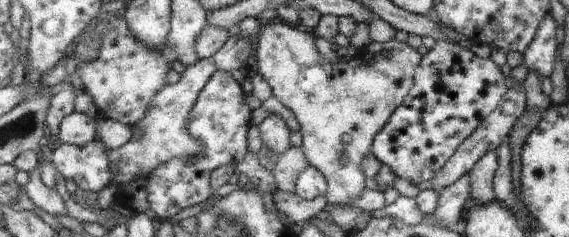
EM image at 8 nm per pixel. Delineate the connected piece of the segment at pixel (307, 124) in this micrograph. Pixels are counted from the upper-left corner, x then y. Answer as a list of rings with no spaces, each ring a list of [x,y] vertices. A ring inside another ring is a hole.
[[[278,20],[271,26],[262,26],[257,32],[257,68],[268,80],[273,96],[290,110],[298,123],[303,136],[302,150],[312,166],[326,176],[329,184],[327,192],[331,204],[348,204],[362,196],[366,190],[364,162],[371,154],[376,136],[388,124],[392,115],[406,100],[414,86],[416,68],[423,56],[407,43],[391,40],[386,44],[372,43],[364,46],[349,61],[338,60],[331,63],[325,60],[315,46],[316,34],[308,28],[294,26]]]

